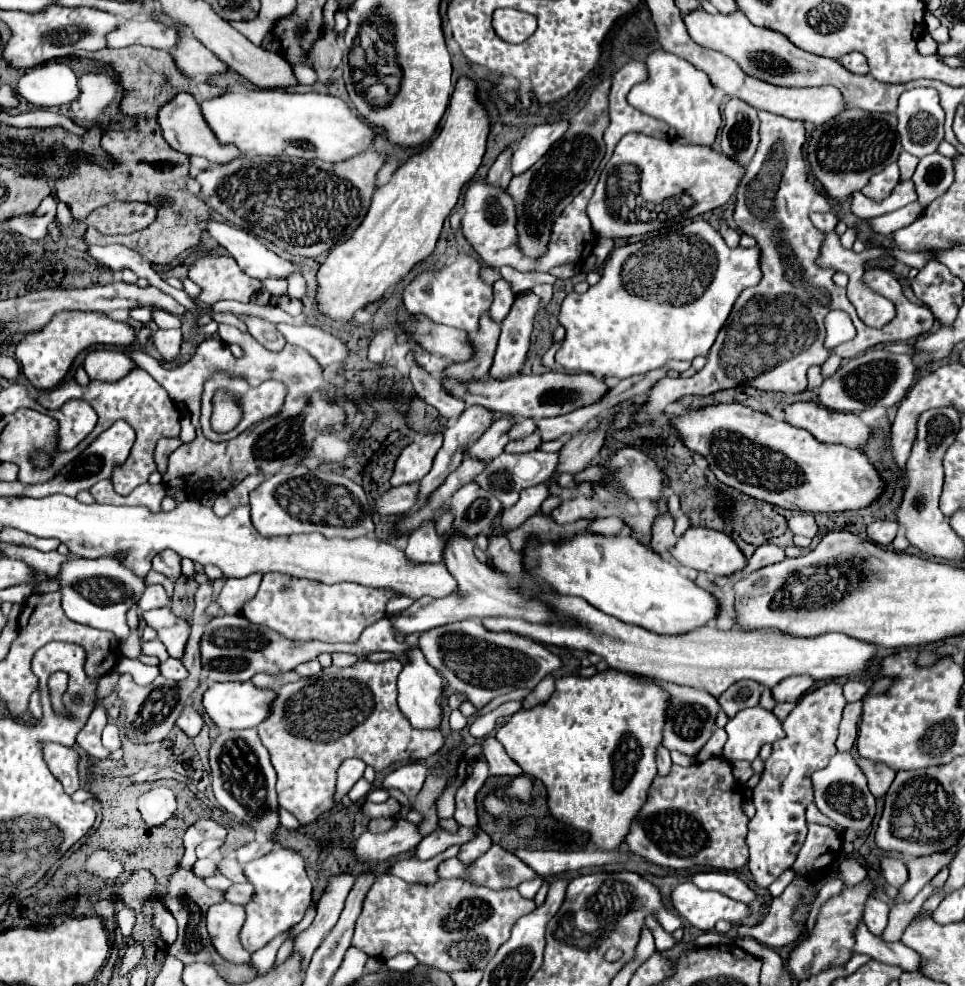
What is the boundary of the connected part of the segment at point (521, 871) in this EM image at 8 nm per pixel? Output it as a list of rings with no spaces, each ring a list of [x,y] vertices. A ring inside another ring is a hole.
[[[493,845],[473,865],[464,865],[457,857],[441,861],[437,875],[441,879],[464,877],[489,889],[505,889],[517,887],[521,881],[533,879],[535,871],[527,867],[521,859],[517,859],[513,853],[505,851],[499,845]]]

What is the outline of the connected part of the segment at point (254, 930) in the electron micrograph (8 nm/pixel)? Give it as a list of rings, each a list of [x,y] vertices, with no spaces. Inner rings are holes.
[[[277,845],[277,849],[269,851],[267,855],[249,861],[245,865],[245,875],[255,887],[255,897],[249,905],[245,905],[247,921],[239,933],[239,939],[241,945],[249,953],[253,953],[303,919],[311,903],[311,881],[305,873],[303,855],[295,849],[287,849],[281,845]]]

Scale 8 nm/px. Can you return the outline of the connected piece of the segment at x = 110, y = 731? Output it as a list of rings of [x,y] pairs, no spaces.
[[[107,723],[107,727],[103,729],[103,745],[109,747],[111,751],[121,747],[121,739],[119,739],[119,727],[115,723]]]

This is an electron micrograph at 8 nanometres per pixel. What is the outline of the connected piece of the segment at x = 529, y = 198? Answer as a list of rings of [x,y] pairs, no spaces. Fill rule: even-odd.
[[[611,77],[603,79],[593,93],[589,95],[585,107],[571,119],[571,127],[561,137],[553,149],[549,149],[533,167],[529,167],[525,173],[517,175],[509,183],[509,193],[515,199],[517,205],[517,231],[519,231],[519,245],[525,255],[537,257],[545,251],[545,245],[549,243],[549,229],[557,215],[573,201],[575,193],[581,193],[585,185],[595,175],[603,155],[605,155],[605,143],[603,143],[603,131],[609,125],[609,113],[607,113],[607,95],[611,87]]]

